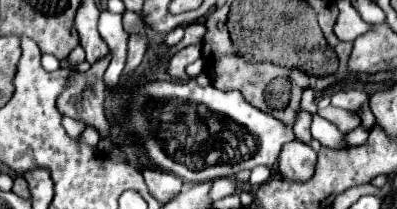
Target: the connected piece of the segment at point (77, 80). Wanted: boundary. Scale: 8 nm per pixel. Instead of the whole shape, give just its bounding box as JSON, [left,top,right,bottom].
[56,53,111,137]

